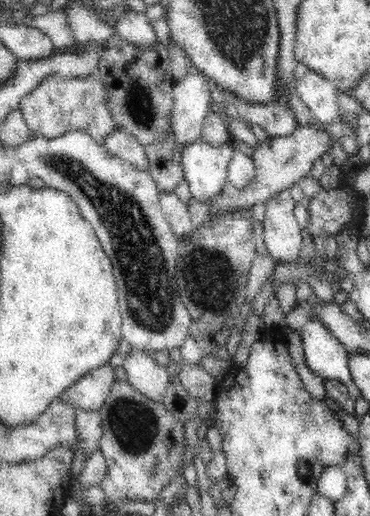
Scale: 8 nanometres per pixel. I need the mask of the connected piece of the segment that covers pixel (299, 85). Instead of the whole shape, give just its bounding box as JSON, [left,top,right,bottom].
[295,70,341,125]

